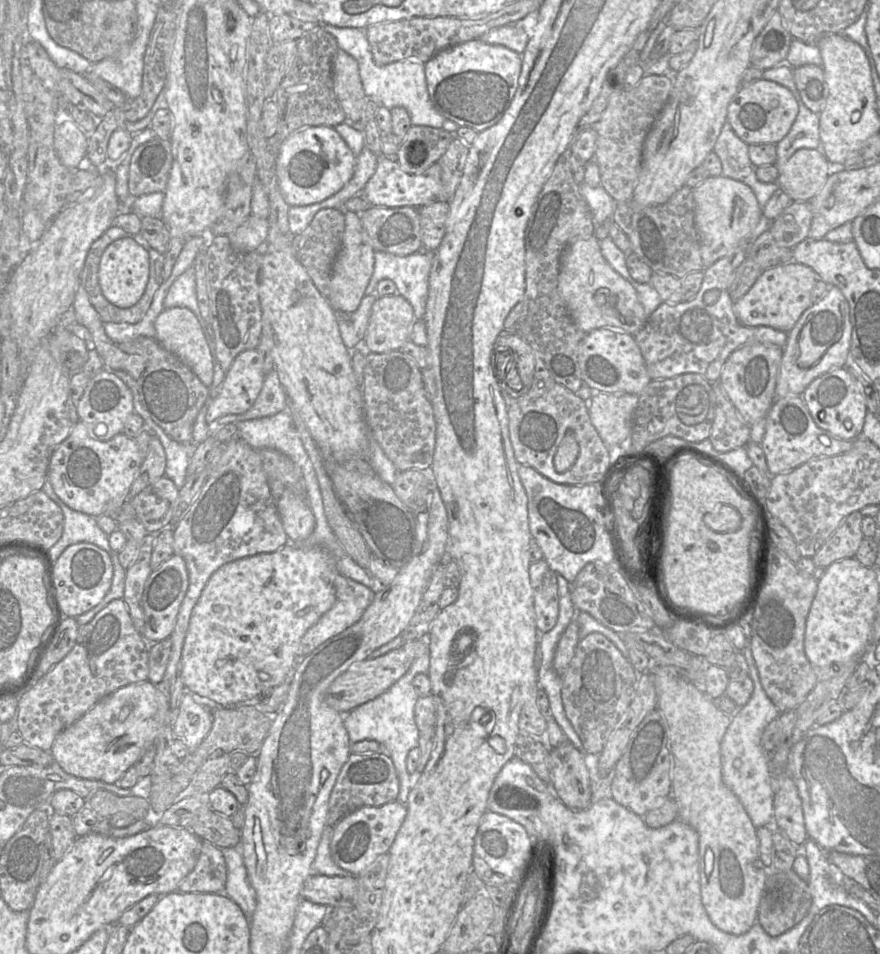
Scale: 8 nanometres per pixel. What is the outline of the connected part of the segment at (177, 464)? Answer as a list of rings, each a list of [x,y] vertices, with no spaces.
[[[136,384],[136,391],[133,393],[134,412],[140,415],[145,422],[145,426],[150,428],[154,435],[156,435],[166,453],[166,468],[165,476],[171,479],[178,488],[181,488],[188,476],[187,468],[190,463],[192,454],[194,452],[195,444],[191,443],[180,443],[169,437],[163,429],[158,426],[149,416],[147,411],[142,411],[140,403],[138,401],[138,391]]]

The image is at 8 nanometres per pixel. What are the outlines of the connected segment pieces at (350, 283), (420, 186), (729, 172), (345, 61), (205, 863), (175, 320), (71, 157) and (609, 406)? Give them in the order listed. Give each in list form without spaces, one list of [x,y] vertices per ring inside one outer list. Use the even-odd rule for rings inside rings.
[[[356,212],[345,213],[345,231],[342,247],[332,268],[330,281],[330,296],[328,298],[334,310],[344,313],[356,311],[365,296],[365,289],[369,284],[373,270],[375,250],[363,229],[360,215]]]
[[[379,156],[374,174],[361,194],[374,207],[413,207],[419,208],[437,201],[442,189],[441,167],[433,164],[421,174],[408,174],[403,171],[395,158]]]
[[[726,121],[713,148],[722,164],[722,176],[749,186],[763,209],[779,186],[777,183],[762,183],[757,179],[757,167],[751,162],[748,149],[749,145],[735,134],[730,123]]]
[[[339,49],[332,65],[334,92],[346,115],[346,118],[358,122],[366,102],[360,80],[357,61],[342,49]]]
[[[201,839],[202,846],[193,870],[180,882],[177,891],[182,893],[224,892],[227,865],[222,849]]]
[[[186,307],[164,308],[154,323],[158,342],[186,363],[207,387],[214,376],[213,358],[202,326],[196,315]]]
[[[59,105],[54,129],[54,148],[60,162],[71,170],[78,170],[81,159],[86,156],[87,136]]]
[[[596,392],[584,401],[587,402],[590,421],[607,449],[631,436],[638,395]]]

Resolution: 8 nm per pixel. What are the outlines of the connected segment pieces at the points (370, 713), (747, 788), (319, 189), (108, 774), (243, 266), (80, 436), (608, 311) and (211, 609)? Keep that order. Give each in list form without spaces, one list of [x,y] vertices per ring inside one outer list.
[[[429,652],[418,656],[408,671],[385,693],[379,697],[344,714],[344,727],[351,744],[363,740],[374,740],[383,746],[383,750],[392,759],[396,768],[400,789],[397,801],[406,804],[408,796],[415,785],[411,782],[411,774],[407,771],[407,756],[411,749],[418,746],[419,730],[414,719],[414,708],[418,695],[412,685],[417,674],[428,674],[430,666]]]
[[[750,645],[742,650],[753,681],[754,691],[746,705],[739,708],[723,736],[720,745],[722,778],[725,785],[737,796],[753,825],[760,828],[767,824],[775,826],[774,791],[771,785],[769,754],[761,745],[765,727],[781,713],[765,693],[759,678]]]
[[[312,126],[292,133],[280,146],[276,160],[278,186],[289,206],[322,202],[339,192],[353,177],[356,156],[343,138],[329,126]]]
[[[149,680],[139,681],[123,686],[96,702],[83,716],[56,736],[50,753],[53,760],[71,775],[113,784],[134,766],[148,746],[154,744],[165,726],[170,726],[167,696]]]
[[[228,235],[210,237],[196,256],[193,268],[196,277],[198,306],[203,319],[211,326],[216,358],[226,373],[239,353],[256,349],[262,338],[262,309],[259,300],[259,271],[266,245],[247,253],[235,251]]]
[[[79,420],[69,436],[53,451],[47,479],[57,496],[71,509],[98,517],[128,499],[146,454],[132,437],[123,433],[106,441],[92,437],[86,424]]]
[[[595,236],[576,241],[564,252],[558,292],[574,322],[585,333],[600,328],[615,328],[635,335],[647,321],[648,316],[636,290],[609,265]]]
[[[290,542],[275,552],[222,565],[211,575],[192,610],[179,667],[186,689],[220,705],[234,705],[289,680],[298,663],[301,638],[335,603],[334,580],[338,574],[336,560],[326,550],[302,550]]]

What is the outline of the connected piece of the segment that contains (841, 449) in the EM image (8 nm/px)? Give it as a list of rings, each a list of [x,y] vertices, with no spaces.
[[[787,396],[774,401],[766,415],[765,434],[760,443],[770,476],[791,471],[811,459],[845,453],[852,445],[853,441],[839,439],[818,427],[802,396]]]

